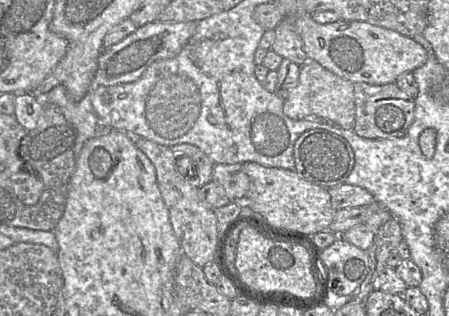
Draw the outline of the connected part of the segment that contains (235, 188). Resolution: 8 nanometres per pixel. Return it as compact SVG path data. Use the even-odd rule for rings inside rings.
M215 164L213 180L223 186L231 202L245 200L250 187L249 177L243 169L243 164Z

